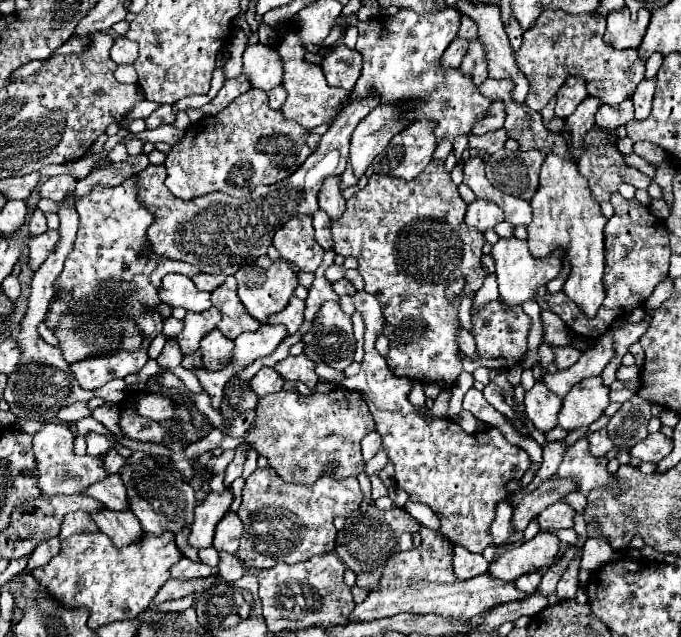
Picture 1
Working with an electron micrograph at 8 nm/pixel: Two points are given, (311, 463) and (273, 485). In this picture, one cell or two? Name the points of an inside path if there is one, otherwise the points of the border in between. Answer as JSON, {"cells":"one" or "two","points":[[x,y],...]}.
{"cells":"two","points":[[269,466],[286,483],[296,485],[313,485],[322,476],[322,473],[330,467]]}

